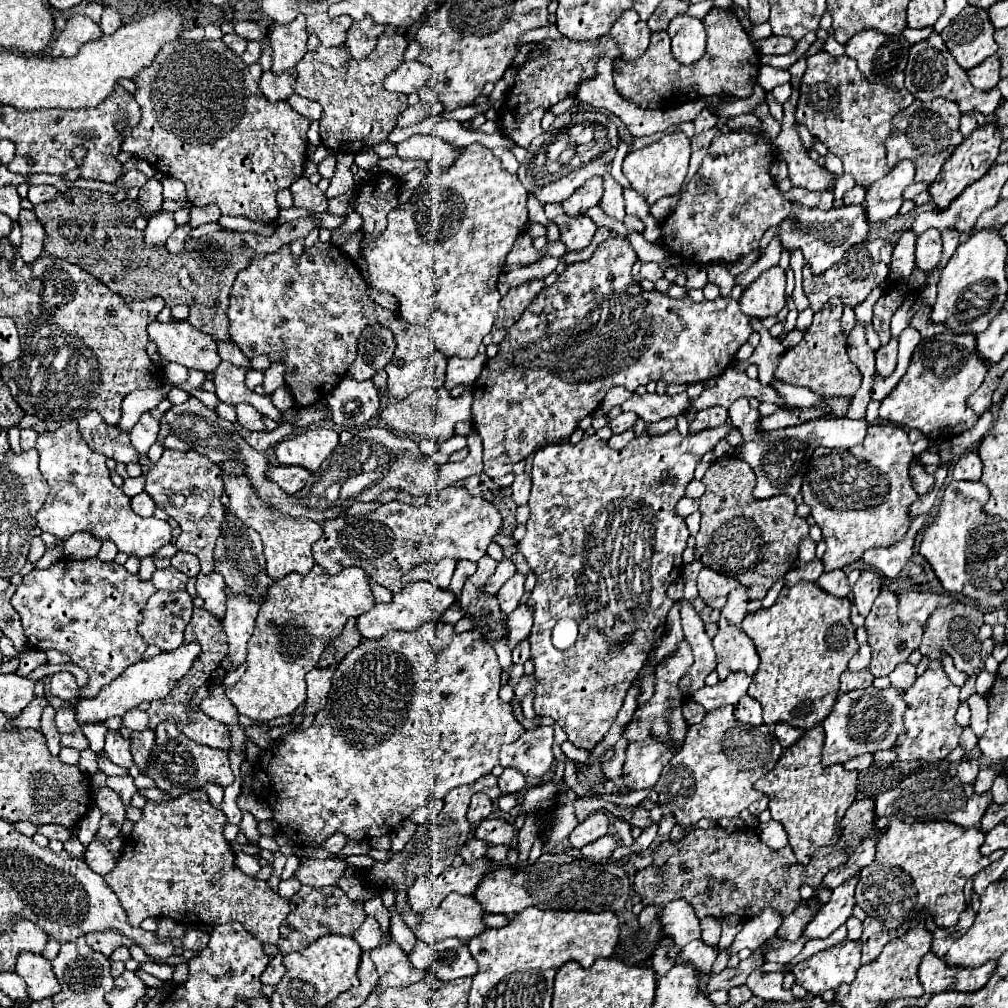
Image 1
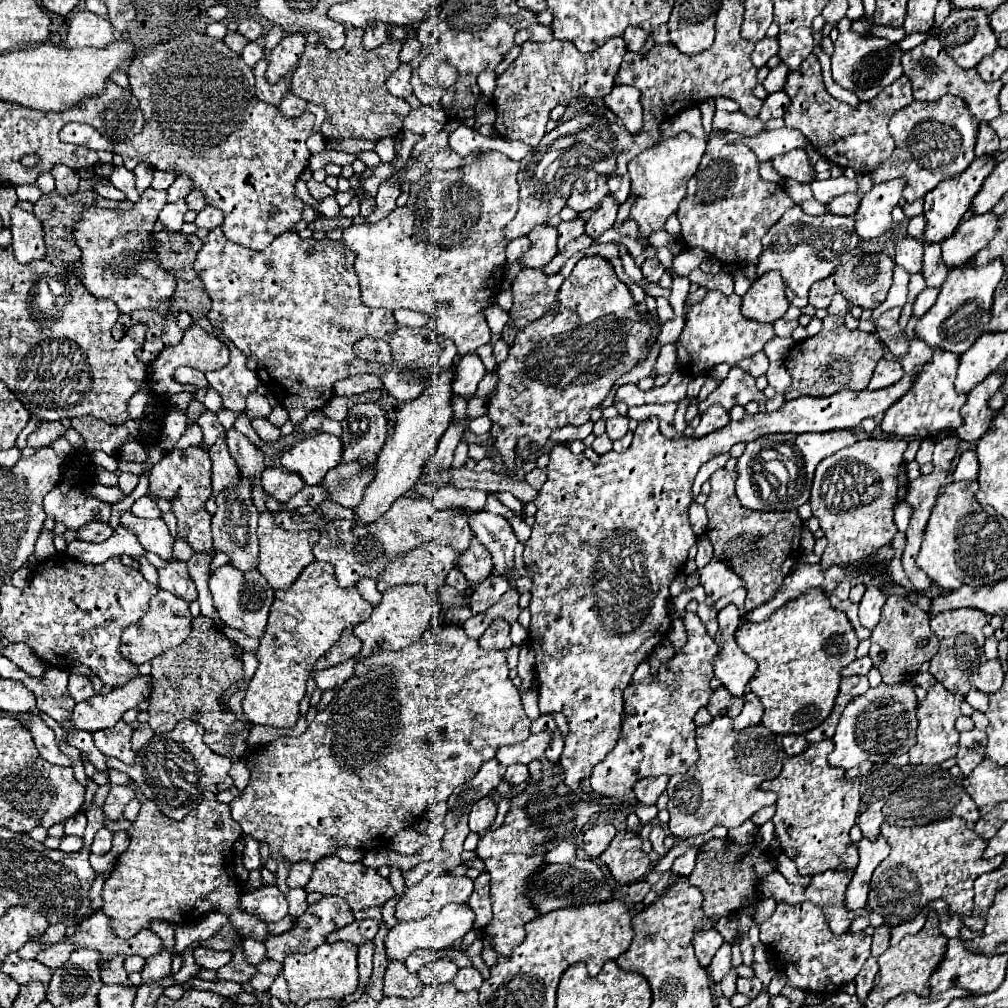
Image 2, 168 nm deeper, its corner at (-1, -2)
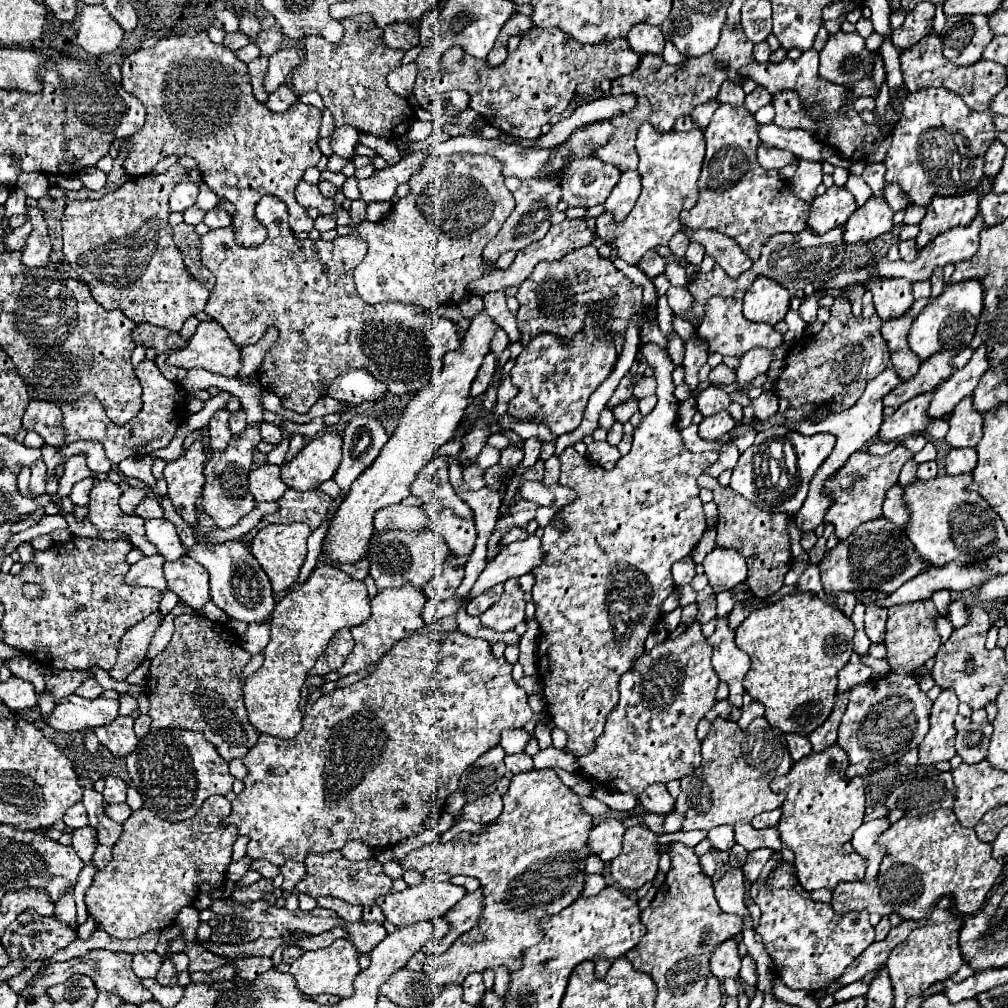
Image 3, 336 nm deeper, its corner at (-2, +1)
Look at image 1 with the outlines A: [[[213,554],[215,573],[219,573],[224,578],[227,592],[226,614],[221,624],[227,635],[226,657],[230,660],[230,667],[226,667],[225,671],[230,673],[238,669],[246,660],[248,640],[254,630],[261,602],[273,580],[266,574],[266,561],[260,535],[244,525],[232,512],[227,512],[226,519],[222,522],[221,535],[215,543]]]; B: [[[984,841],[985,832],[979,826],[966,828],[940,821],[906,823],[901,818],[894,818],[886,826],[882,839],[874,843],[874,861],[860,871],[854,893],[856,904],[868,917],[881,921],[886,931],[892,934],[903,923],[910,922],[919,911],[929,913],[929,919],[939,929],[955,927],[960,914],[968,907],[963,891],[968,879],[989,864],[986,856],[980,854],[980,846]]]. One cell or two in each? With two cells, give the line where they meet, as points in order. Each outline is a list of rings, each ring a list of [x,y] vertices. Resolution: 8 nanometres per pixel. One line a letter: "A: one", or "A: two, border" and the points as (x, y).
A: two, border (227, 598), (238, 593), (244, 593), (251, 600), (260, 602)
B: one

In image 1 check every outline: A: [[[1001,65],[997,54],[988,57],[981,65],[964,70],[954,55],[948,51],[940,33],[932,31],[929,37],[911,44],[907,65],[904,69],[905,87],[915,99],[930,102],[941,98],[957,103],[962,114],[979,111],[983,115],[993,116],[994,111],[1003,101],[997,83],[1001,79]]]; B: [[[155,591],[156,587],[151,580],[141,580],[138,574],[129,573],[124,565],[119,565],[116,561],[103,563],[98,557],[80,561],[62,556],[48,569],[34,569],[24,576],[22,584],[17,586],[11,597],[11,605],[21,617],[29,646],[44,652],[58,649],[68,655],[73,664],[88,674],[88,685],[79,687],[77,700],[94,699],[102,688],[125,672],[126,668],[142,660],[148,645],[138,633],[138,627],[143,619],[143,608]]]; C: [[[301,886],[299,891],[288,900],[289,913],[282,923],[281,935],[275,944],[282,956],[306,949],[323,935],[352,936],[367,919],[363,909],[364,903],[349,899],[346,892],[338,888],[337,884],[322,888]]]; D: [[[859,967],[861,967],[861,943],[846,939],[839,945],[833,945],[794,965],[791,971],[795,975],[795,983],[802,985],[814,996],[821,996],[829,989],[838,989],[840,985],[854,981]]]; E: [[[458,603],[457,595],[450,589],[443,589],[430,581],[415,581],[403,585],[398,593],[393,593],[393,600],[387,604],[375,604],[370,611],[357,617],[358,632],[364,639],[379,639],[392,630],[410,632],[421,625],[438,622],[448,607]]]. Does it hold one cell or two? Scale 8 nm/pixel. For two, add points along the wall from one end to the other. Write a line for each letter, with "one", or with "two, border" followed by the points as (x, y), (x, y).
A: two, border (967, 70), (967, 78), (976, 88), (986, 90), (996, 86)
B: one
C: one
D: one
E: one

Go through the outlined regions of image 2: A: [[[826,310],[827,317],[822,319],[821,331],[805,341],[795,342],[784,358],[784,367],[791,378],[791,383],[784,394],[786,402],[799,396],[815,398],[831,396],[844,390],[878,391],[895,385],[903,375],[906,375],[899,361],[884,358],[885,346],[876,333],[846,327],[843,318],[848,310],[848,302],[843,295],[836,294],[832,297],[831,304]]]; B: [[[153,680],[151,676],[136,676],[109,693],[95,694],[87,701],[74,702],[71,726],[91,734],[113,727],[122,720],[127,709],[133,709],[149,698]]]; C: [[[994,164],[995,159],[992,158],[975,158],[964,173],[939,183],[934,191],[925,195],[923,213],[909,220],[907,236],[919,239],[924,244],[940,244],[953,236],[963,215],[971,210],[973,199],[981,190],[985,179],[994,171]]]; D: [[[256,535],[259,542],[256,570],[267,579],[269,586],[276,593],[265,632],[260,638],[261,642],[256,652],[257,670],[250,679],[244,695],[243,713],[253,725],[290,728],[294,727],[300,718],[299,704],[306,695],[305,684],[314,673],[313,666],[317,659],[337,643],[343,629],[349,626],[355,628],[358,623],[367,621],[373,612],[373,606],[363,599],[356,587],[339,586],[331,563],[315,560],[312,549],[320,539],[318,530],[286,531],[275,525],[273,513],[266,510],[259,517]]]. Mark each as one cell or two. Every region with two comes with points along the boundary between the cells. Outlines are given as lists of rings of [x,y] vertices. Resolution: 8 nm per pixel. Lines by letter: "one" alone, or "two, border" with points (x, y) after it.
A: two, border (883, 358), (875, 364), (867, 388)
B: one
C: two, border (922, 214), (926, 221), (923, 234), (924, 241)
D: two, border (314, 560), (286, 589), (275, 591)

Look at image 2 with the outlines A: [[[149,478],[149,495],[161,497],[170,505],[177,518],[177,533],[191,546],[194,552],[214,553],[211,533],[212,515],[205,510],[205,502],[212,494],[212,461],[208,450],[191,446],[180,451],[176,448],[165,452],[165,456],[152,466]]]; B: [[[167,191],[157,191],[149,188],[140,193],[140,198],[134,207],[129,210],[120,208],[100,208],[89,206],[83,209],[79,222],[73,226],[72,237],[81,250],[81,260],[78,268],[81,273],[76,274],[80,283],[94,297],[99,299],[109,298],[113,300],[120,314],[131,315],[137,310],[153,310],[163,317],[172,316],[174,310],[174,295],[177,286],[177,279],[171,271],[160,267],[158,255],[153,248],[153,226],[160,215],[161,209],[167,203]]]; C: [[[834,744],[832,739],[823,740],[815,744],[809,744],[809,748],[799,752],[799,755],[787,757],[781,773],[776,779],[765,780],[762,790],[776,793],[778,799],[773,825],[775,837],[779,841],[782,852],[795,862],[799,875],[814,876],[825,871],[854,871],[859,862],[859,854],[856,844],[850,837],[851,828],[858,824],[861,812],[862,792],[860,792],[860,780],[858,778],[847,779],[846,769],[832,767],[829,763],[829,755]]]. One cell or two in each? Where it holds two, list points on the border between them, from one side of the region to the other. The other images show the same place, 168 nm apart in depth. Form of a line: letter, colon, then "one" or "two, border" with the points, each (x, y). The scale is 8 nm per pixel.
A: one
B: one
C: one

